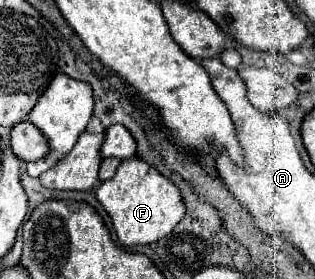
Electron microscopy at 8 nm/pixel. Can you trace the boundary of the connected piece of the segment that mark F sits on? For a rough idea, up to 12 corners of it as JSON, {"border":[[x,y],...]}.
{"border":[[141,157],[95,195],[119,241],[149,245],[187,211],[179,187]]}

